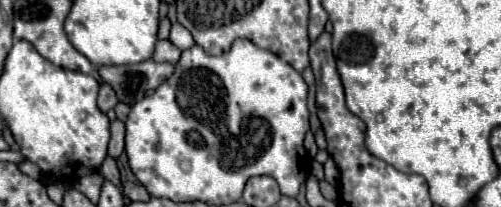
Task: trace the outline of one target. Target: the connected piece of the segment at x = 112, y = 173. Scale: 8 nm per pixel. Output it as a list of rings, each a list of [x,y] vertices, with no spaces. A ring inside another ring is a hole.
[[[107,157],[99,169],[99,173],[103,175],[103,179],[115,183],[117,187],[121,187],[121,179],[119,179],[119,169],[117,169],[117,163],[113,157]]]

